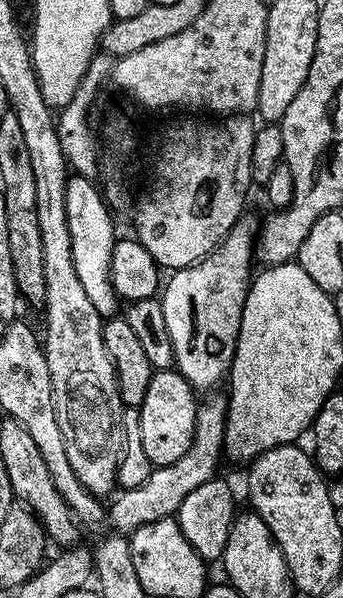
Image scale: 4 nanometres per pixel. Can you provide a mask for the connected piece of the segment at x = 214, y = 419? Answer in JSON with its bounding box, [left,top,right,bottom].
[105,392,227,536]

